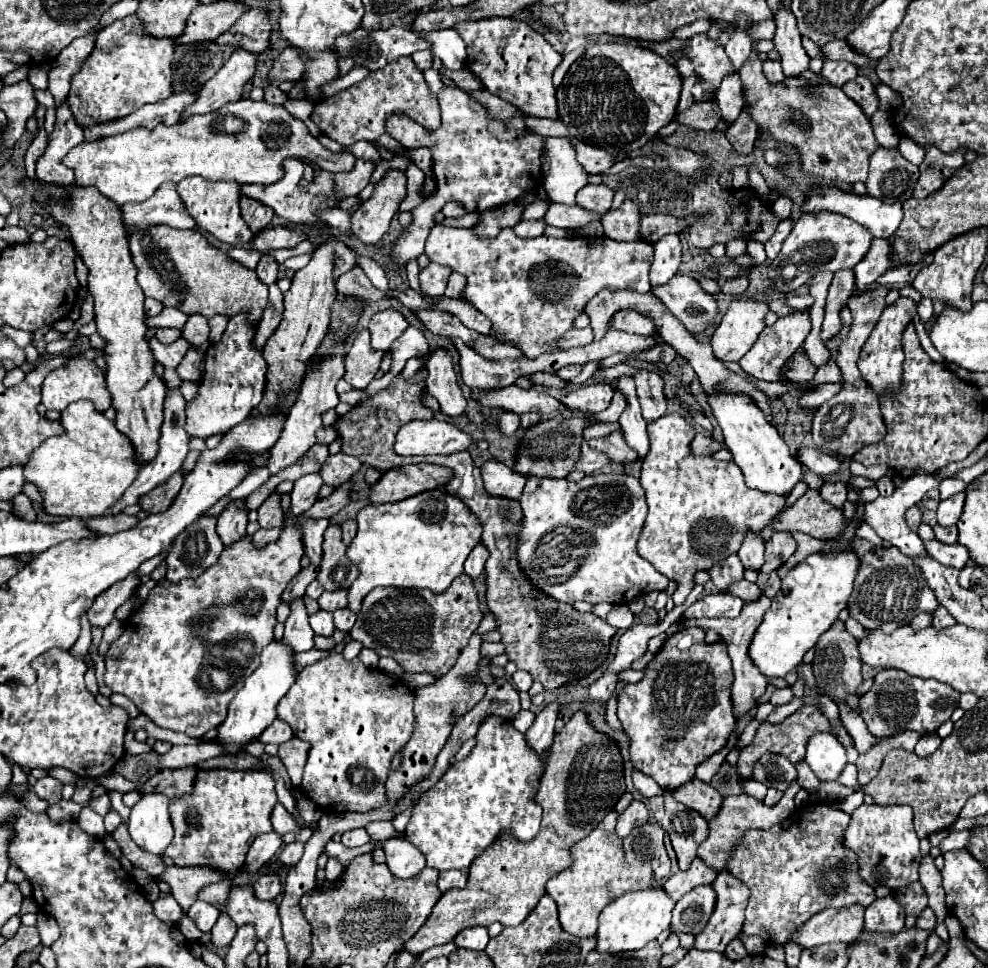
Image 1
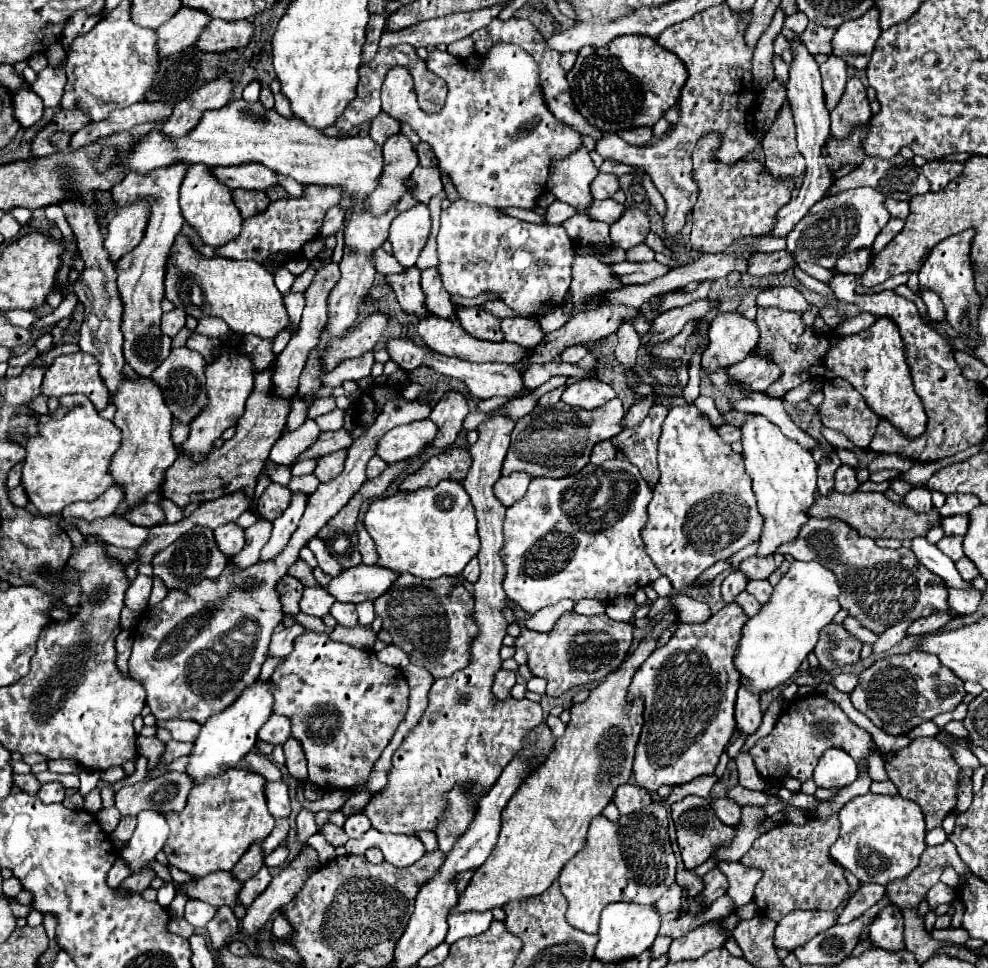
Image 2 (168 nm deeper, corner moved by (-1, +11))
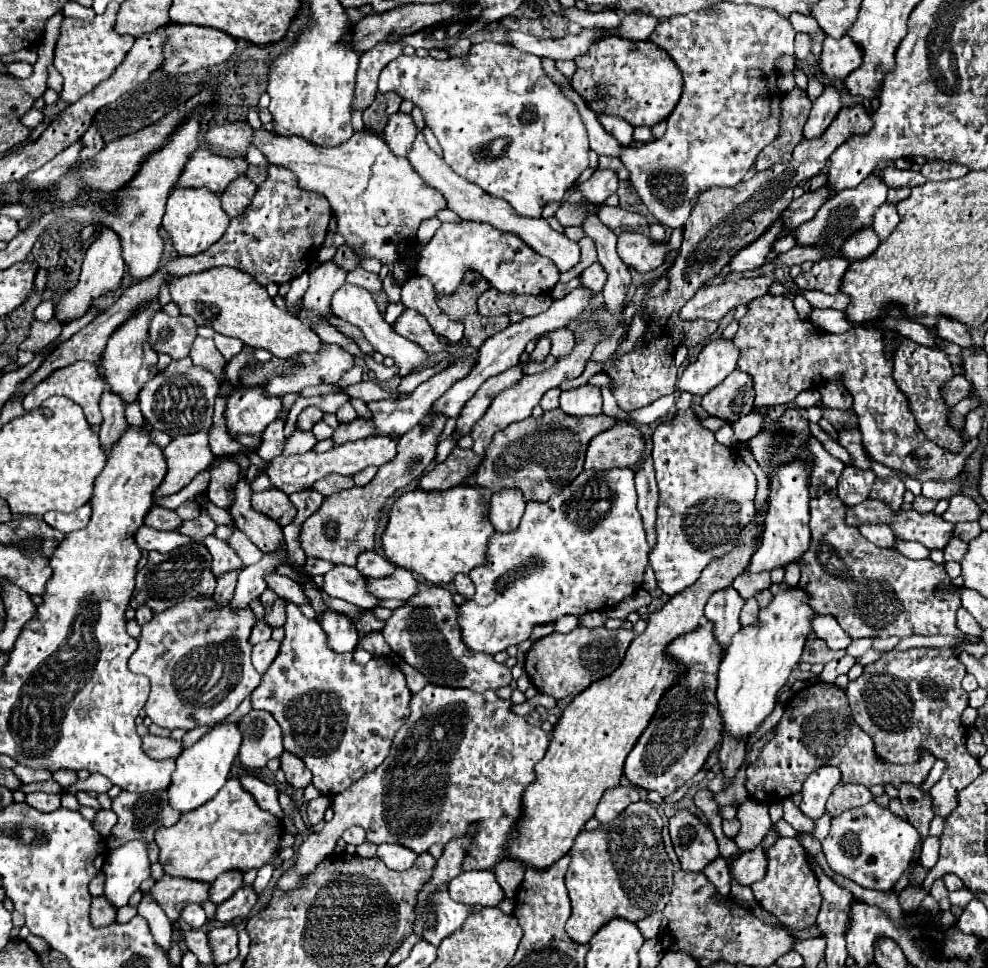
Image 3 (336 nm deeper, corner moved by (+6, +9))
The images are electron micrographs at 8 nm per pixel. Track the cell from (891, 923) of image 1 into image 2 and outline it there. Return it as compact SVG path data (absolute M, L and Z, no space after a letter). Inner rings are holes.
M889 904L887 908L879 910L879 914L873 918L869 926L869 938L877 948L885 948L885 950L905 948L901 908L895 908L895 904Z

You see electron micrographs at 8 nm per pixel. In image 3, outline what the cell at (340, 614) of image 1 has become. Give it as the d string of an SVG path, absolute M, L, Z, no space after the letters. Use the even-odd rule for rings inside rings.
M326 612L322 618L322 628L328 634L328 646L330 650L344 654L352 652L358 644L358 632L348 616L338 612Z

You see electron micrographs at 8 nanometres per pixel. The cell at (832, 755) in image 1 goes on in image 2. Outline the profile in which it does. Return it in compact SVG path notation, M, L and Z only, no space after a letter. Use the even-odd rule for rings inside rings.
M829 748L821 758L813 772L813 780L817 786L847 786L857 778L855 760L841 748Z

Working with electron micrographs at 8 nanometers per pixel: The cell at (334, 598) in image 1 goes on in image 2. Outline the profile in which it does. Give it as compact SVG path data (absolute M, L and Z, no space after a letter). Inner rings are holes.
M359 564L355 568L349 568L335 576L327 592L333 594L339 602L365 602L365 600L375 600L379 598L395 580L397 572L387 572L385 568L379 566L367 566Z

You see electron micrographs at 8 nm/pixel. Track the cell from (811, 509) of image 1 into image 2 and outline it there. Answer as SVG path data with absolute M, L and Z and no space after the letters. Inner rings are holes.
M817 492L815 494L815 502L807 508L807 516L809 518L835 518L835 520L843 520L845 524L849 524L851 528L855 528L863 536L871 536L871 538L897 538L897 540L905 540L909 536L919 536L919 534L925 536L927 528L931 524L939 524L939 518L941 518L935 512L927 512L925 516L915 516L915 512L911 512L903 504L895 504L895 502L887 500L879 492L853 492L853 494L829 492L827 496Z

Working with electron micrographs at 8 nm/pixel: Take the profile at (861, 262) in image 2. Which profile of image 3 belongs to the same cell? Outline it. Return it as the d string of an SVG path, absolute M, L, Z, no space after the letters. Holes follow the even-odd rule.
M860 228L844 242L842 254L848 260L862 260L862 258L868 258L868 254L872 254L878 248L878 244L880 244L880 238L876 236L874 228Z

